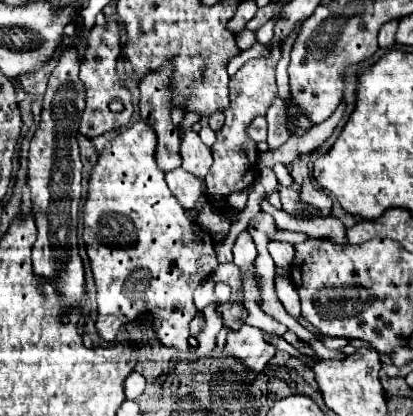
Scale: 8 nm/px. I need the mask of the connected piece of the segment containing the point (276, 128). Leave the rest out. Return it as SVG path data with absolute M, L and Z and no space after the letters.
M297 23L294 28L292 37L289 37L282 49L282 57L280 63L278 63L278 95L274 99L274 103L270 105L268 113L266 113L266 119L268 119L268 145L269 150L280 147L288 137L290 137L290 131L288 131L288 111L286 111L286 105L282 105L286 99L288 99L288 79L284 77L286 75L286 67L288 67L288 61L290 61L290 55L292 45L300 31L301 24Z

